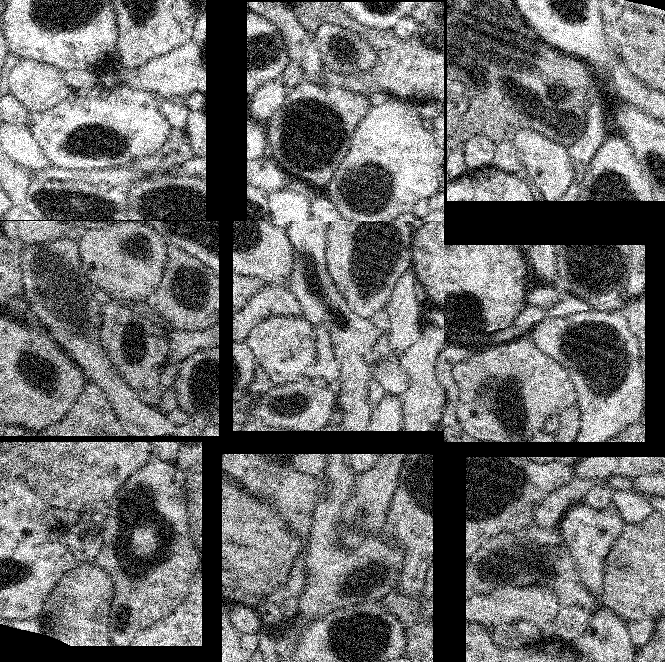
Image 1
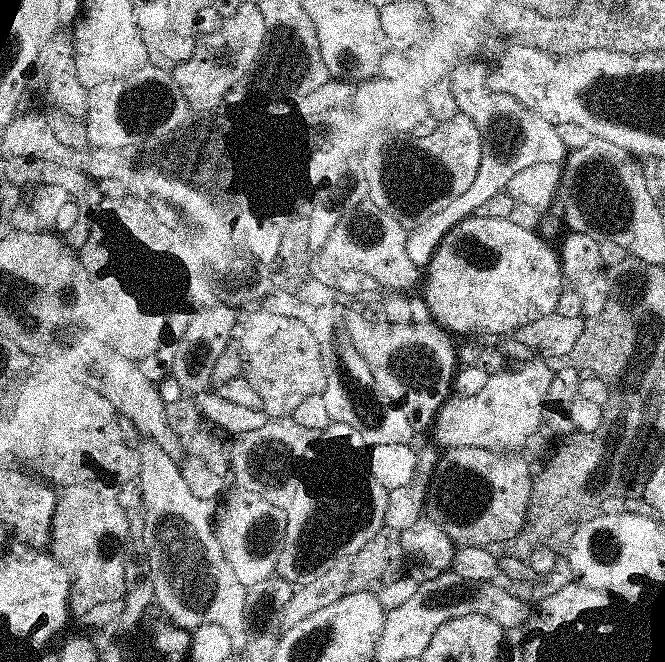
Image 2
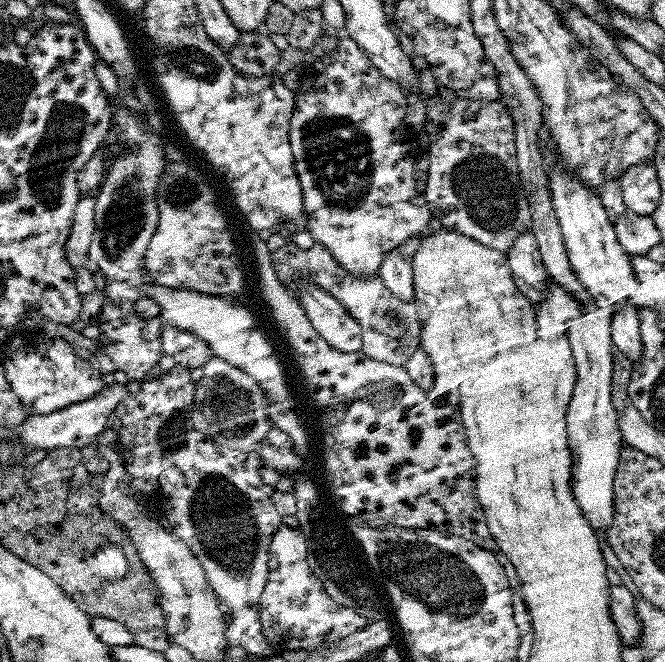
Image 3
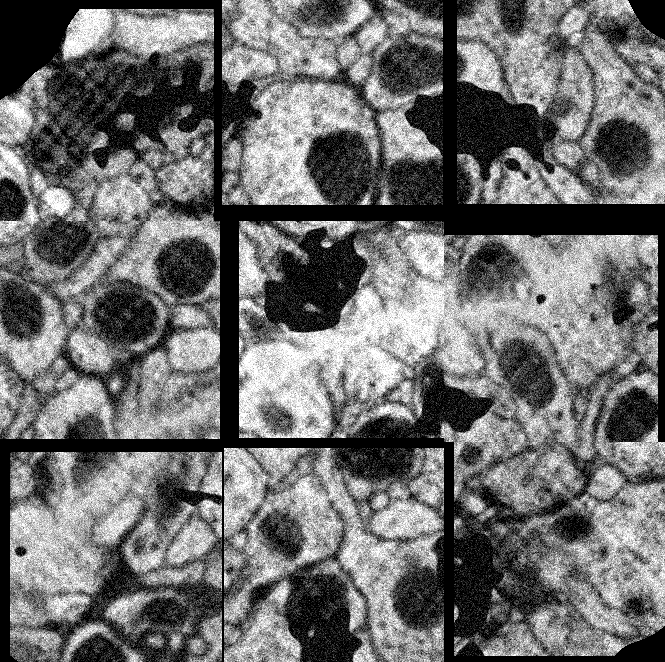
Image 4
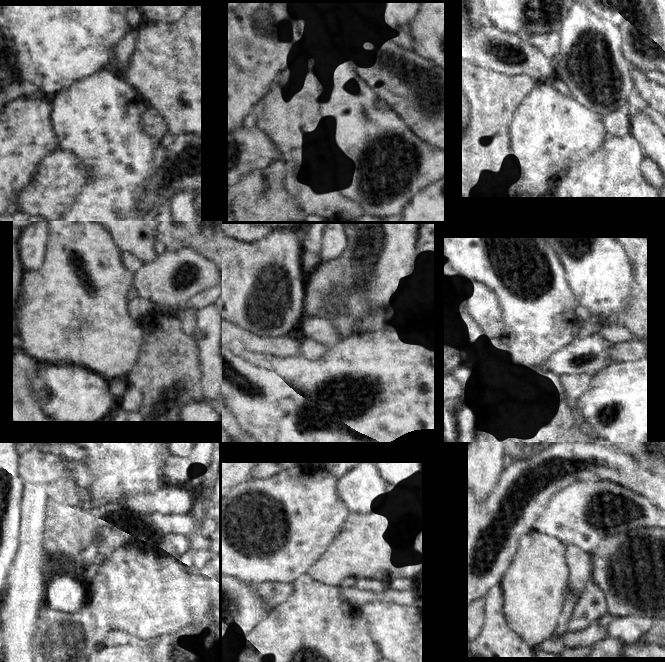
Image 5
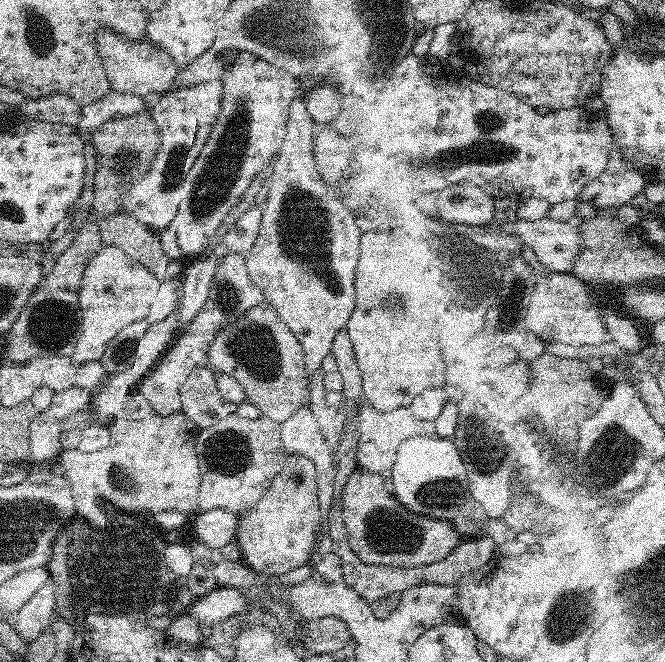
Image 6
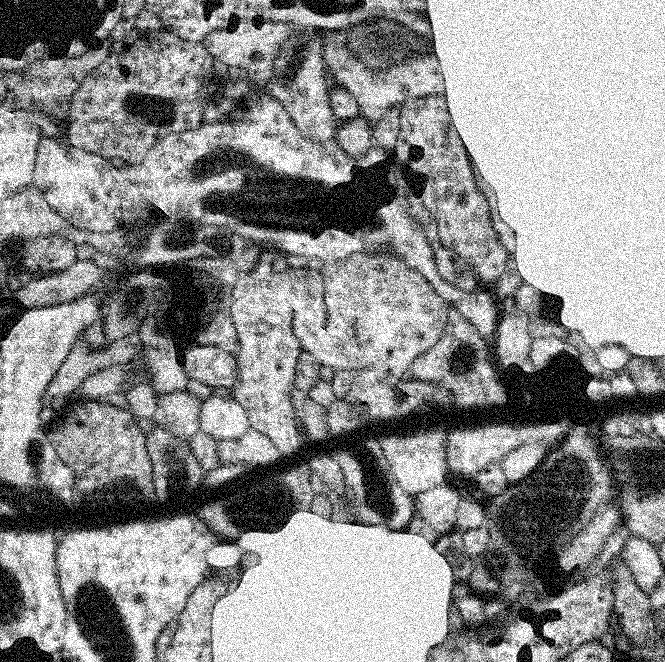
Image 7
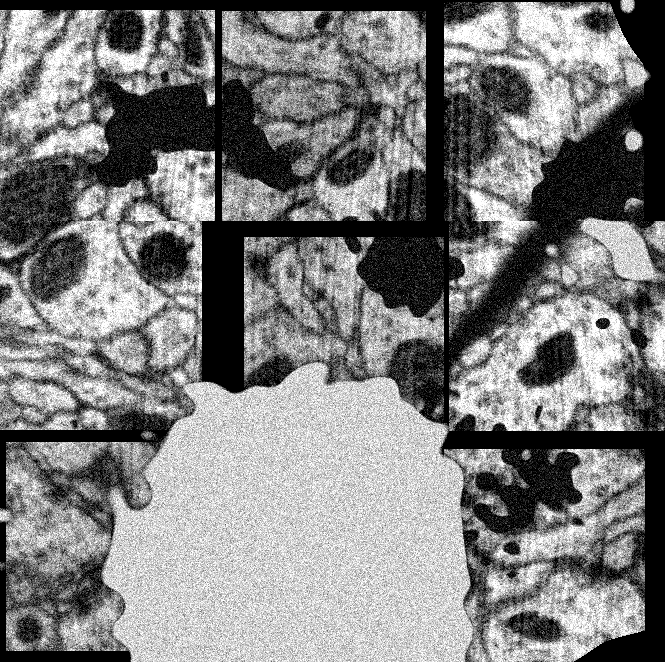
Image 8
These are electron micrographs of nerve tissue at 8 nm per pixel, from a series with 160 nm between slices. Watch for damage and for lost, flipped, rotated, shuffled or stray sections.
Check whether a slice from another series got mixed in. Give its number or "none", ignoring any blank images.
3

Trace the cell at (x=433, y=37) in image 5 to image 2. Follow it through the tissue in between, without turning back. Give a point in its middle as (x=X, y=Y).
(x=409, y=628)

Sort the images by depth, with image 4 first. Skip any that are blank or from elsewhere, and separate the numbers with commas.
4, 1, 2, 5, 8, 6, 7

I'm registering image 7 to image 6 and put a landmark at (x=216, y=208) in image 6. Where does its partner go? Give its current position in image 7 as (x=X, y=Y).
(x=474, y=245)

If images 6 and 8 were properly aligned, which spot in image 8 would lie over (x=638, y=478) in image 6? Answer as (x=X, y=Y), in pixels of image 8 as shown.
(x=539, y=66)

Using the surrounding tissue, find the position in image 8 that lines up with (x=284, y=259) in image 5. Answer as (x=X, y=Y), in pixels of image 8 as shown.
(x=83, y=236)

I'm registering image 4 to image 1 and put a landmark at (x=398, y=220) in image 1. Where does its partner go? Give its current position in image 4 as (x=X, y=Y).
(x=243, y=246)

